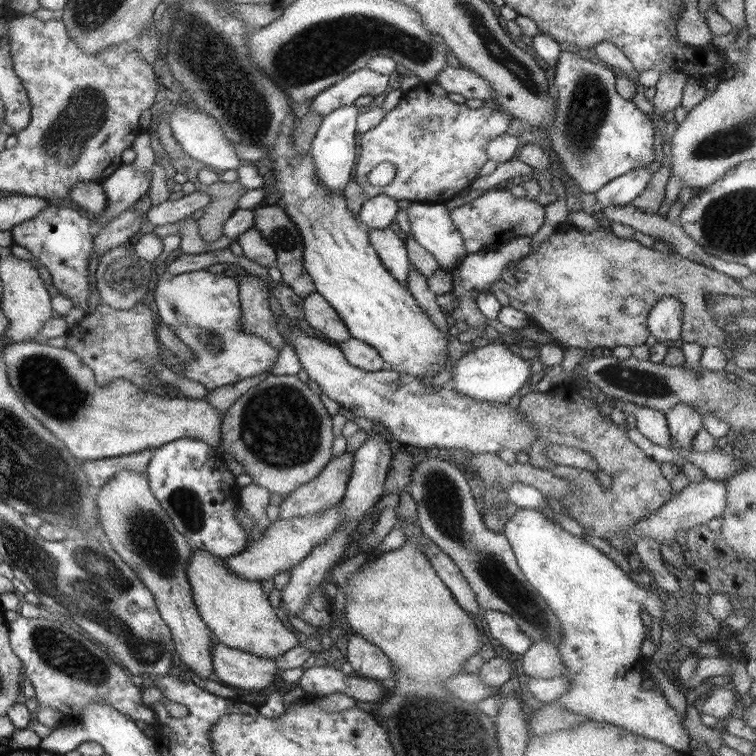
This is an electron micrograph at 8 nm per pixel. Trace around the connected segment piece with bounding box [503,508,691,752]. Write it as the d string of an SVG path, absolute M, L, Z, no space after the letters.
M518 509L505 524L503 534L507 536L524 576L542 598L548 601L562 623L563 640L558 650L565 666L563 676L571 685L566 695L553 703L562 705L570 712L584 715L589 720L614 724L644 738L661 742L674 750L690 752L691 738L688 731L682 727L685 716L676 713L667 703L665 696L641 687L643 678L640 673L646 670L646 665L640 647L647 638L642 623L642 608L649 611L649 615L654 618L660 618L663 614L663 604L654 591L640 588L638 583L623 573L604 553L584 539L570 534L540 510Z

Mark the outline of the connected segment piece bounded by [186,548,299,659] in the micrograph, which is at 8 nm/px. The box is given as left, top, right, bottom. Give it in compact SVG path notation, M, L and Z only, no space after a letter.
M193 548L186 574L188 575L197 611L202 620L210 627L213 638L217 643L269 659L276 659L277 656L298 646L298 638L292 633L292 628L280 621L264 590L260 589L260 583L240 578L224 566L224 559L212 556L212 552L206 552L206 549Z

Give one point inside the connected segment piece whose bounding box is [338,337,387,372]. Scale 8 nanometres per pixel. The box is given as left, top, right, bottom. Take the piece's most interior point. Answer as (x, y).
(361, 355)

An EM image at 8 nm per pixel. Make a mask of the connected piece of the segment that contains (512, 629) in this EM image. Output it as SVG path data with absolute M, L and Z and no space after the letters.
M488 609L482 613L482 621L488 624L490 634L510 653L523 655L532 646L530 638L518 628L511 616Z

